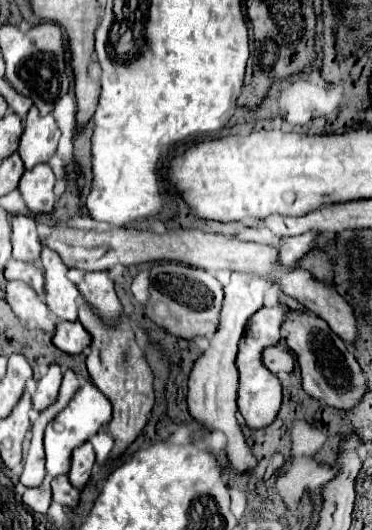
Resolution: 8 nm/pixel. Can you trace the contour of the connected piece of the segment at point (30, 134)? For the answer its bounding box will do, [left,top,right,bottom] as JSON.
[20,106,60,168]

